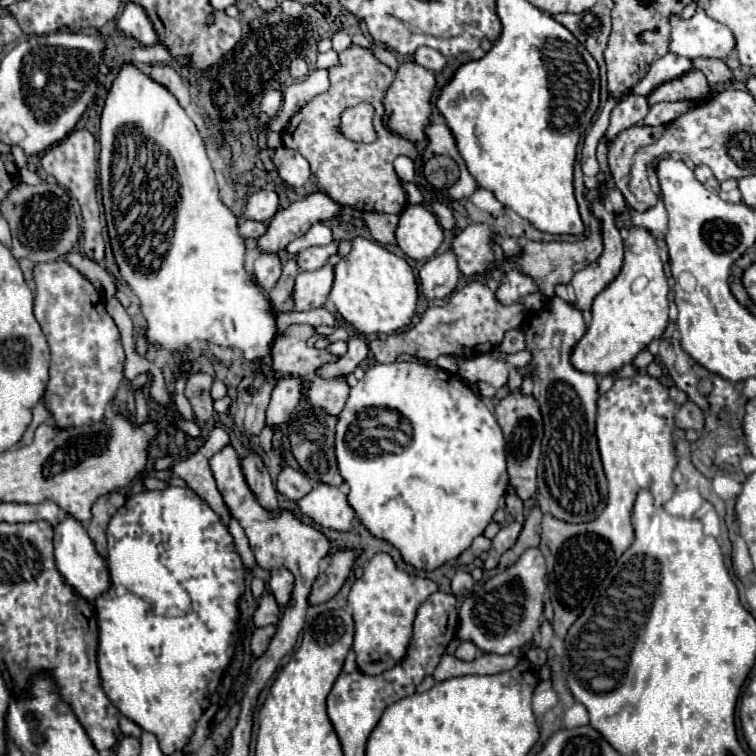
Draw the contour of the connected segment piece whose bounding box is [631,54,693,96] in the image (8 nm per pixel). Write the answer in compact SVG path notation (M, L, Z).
M665 54L663 58L659 58L657 62L653 62L649 66L649 72L645 74L645 78L641 78L633 86L631 92L637 94L637 96L649 96L657 86L661 86L663 82L685 76L691 68L693 68L693 62L689 58L681 58L681 56L675 56L675 54Z

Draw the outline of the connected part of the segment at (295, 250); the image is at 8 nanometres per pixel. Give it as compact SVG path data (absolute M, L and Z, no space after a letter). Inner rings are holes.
M319 222L319 224L313 224L301 238L293 240L293 242L287 246L287 252L289 252L289 256L295 256L295 254L299 254L301 250L305 250L305 248L309 248L309 246L329 244L331 240L333 240L331 228L327 228L323 222Z

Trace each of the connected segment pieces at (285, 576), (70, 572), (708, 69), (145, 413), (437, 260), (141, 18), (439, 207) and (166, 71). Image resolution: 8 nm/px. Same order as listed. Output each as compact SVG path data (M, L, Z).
M273 570L271 572L271 580L269 580L269 586L271 586L271 592L275 594L279 606L285 606L291 598L291 592L293 592L293 574L289 570Z
M67 516L61 524L55 526L53 544L55 544L57 570L63 576L63 580L75 590L77 596L93 602L97 596L105 594L111 588L111 578L109 578L109 570L107 570L105 560L97 554L89 534L85 532L85 528L73 516Z
M701 58L701 60L693 60L695 62L695 68L701 70L709 82L713 86L721 86L721 84L733 84L735 82L735 76L733 76L733 70L725 64L725 62L713 62L713 60L707 60L707 58Z
M137 390L135 394L135 402L137 402L137 412L135 412L135 422L145 422L149 418L149 408L147 408L147 400L143 390Z
M449 248L441 254L435 254L429 258L423 268L419 270L419 282L421 290L427 298L445 298L449 292L455 290L459 282L459 266L457 266L457 256Z
M127 2L125 10L115 18L115 32L121 32L143 46L153 46L159 44L159 36L145 12L143 6L135 2Z
M437 200L431 202L431 208L433 208L433 212L437 214L439 224L441 224L443 228L451 230L451 228L453 228L453 214L451 214L451 210L449 210L443 202L437 202Z
M155 66L151 72L149 72L151 80L155 80L157 84L161 84L163 88L167 88L177 100L179 104L185 108L191 104L191 98L189 98L189 90L185 86L185 82L181 80L181 76L171 68L171 66Z

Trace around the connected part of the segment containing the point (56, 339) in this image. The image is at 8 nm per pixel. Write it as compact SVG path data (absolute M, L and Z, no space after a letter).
M53 260L53 262L39 262L33 268L35 280L35 318L51 346L51 368L49 368L49 384L43 394L43 402L49 408L51 416L55 418L57 428L77 428L77 426L91 426L101 422L107 410L107 404L115 398L117 388L125 380L123 366L125 366L125 352L121 346L119 330L113 318L105 310L103 294L67 260Z

